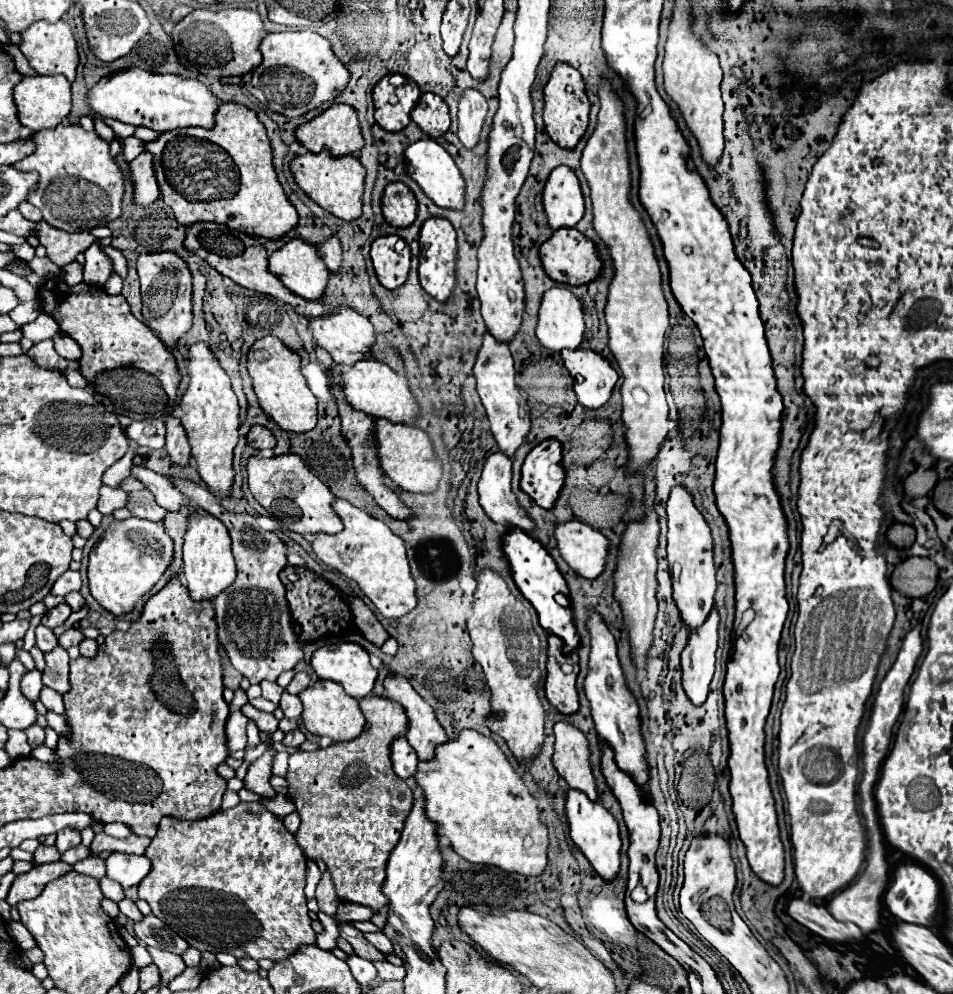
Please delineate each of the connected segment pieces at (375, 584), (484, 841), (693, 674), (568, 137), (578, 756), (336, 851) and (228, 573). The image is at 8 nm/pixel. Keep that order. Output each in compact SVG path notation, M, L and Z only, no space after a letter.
M335 500L333 510L337 512L345 528L339 534L319 532L311 542L313 554L325 566L355 580L361 592L377 606L377 610L385 618L401 618L403 614L413 610L417 606L415 582L409 574L409 562L403 540L395 536L385 522L369 516L365 510L355 508L347 500Z
M461 730L455 740L447 740L435 748L435 756L419 762L415 782L425 796L425 814L437 824L437 834L447 836L453 850L473 864L489 864L507 872L537 876L547 866L547 828L539 822L537 802L513 772L507 756L495 740L477 730Z
M717 610L709 614L709 620L697 632L691 632L689 642L681 654L683 690L693 706L703 706L709 694L709 682L713 678L715 650L717 650Z
M557 64L551 70L549 82L543 88L543 98L545 98L543 120L551 140L557 142L561 148L575 148L589 124L589 100L585 94L585 82L581 74L569 64Z
M557 722L555 732L555 754L553 766L567 780L571 788L585 792L591 800L597 800L597 788L589 766L589 746L581 730L573 728L567 722Z
M367 696L359 700L359 708L367 718L365 730L351 742L331 744L313 752L295 752L289 756L287 772L287 796L295 804L295 812L301 816L301 826L295 832L297 844L311 860L321 858L331 872L335 892L343 902L355 902L381 910L387 900L381 892L381 880L385 880L385 860L395 848L403 824L413 806L413 792L405 780L401 780L393 768L389 768L389 740L405 734L405 710L381 696Z
M193 510L187 520L183 544L183 580L193 600L211 600L235 580L237 568L231 554L231 538L225 524L209 512Z

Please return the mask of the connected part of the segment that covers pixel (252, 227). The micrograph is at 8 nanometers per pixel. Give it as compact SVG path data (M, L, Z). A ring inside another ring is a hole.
M221 102L213 128L191 126L161 132L157 140L145 142L145 152L153 156L153 172L161 190L161 198L173 210L175 220L183 226L193 222L219 222L251 236L279 238L297 224L297 210L287 200L271 164L273 154L265 126L257 120L255 110L243 104Z

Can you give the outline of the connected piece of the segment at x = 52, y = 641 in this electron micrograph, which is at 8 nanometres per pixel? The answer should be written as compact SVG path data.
M43 624L37 626L35 636L37 636L37 648L43 650L43 652L51 652L51 650L57 646L57 638L55 638L53 632L51 632L49 628L45 628Z

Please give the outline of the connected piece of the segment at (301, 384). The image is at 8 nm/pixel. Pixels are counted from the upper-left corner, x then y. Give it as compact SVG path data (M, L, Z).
M265 336L257 340L247 352L247 372L253 380L263 412L273 418L279 428L287 432L309 432L317 422L317 398L309 390L303 374L299 372L299 356L291 352L279 338Z

